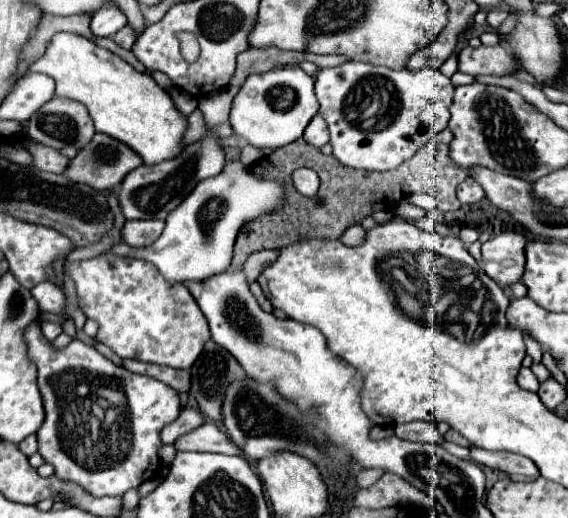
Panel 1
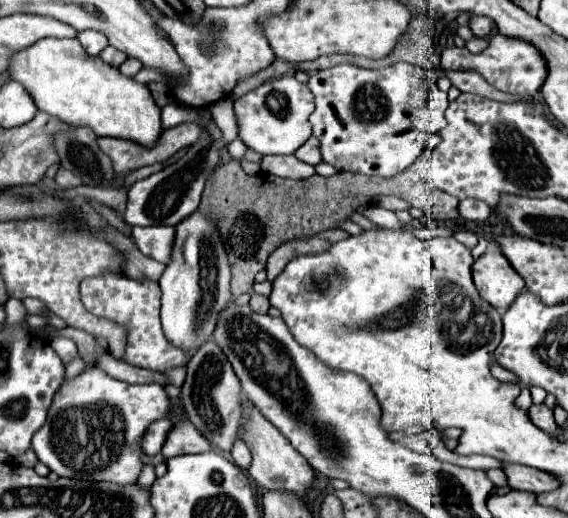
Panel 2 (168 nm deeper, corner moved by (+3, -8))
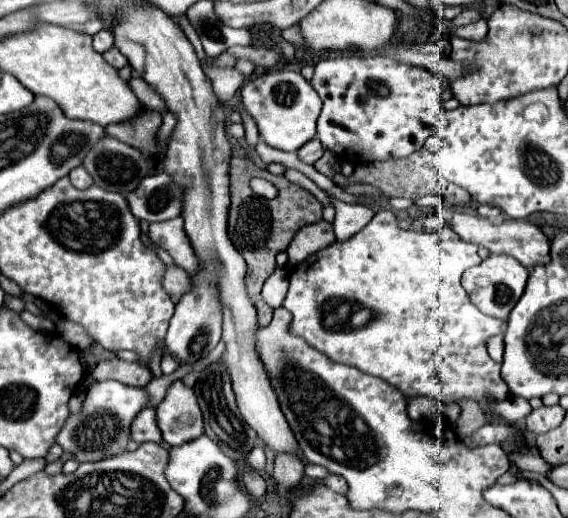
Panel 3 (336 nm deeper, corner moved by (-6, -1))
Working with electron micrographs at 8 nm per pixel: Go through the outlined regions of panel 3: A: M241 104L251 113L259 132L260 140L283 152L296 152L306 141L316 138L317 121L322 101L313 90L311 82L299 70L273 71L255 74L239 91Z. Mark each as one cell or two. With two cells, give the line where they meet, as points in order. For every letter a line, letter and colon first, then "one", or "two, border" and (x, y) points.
A: one

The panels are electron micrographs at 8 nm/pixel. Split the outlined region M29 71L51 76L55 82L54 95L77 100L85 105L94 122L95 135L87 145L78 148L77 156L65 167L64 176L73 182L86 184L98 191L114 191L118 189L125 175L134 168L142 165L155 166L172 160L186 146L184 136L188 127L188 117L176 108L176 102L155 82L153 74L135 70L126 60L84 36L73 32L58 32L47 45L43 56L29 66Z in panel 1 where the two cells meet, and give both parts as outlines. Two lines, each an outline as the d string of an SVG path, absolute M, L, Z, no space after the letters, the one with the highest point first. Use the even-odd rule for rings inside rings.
M58 32L47 45L43 56L29 66L29 71L51 76L55 82L54 95L77 100L85 105L94 122L95 130L129 146L141 157L142 165L155 166L166 160L172 160L186 146L184 136L188 127L188 117L176 108L176 102L155 82L153 74L135 70L126 60L84 36L73 32Z
M95 131L95 135L91 137L88 144L78 148L77 156L68 162L64 176L73 182L86 184L91 189L110 192L118 189L125 175L139 166L142 166L141 157L133 152L129 146L111 138L111 136Z

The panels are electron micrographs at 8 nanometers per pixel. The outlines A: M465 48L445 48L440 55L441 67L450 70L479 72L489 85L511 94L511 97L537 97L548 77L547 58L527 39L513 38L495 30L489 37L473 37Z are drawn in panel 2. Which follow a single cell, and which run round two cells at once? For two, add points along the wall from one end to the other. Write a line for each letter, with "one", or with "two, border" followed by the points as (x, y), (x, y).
A: two, border (489, 37), (487, 45), (482, 51), (473, 53), (465, 48)

